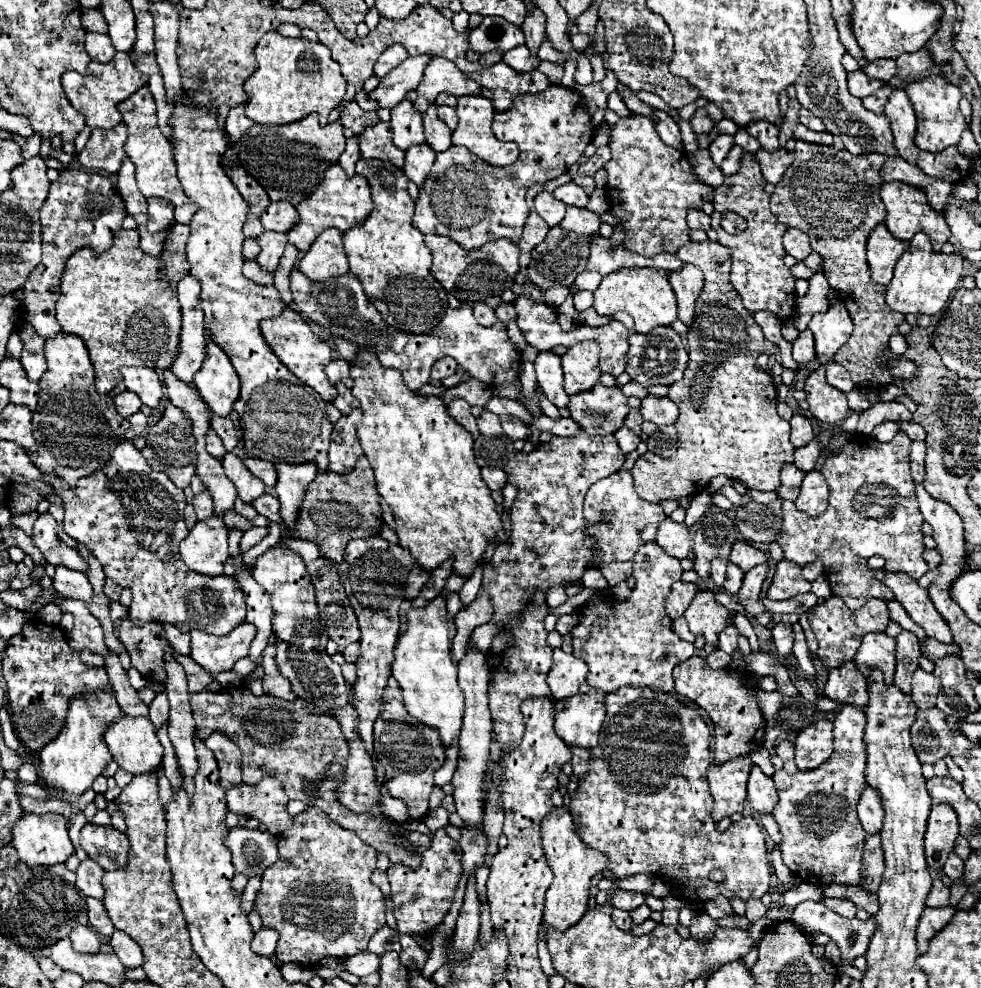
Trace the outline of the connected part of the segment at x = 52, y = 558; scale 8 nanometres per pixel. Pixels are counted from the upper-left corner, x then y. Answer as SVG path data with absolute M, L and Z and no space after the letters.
M42 513L36 519L34 531L32 531L34 533L32 535L34 547L38 547L42 551L42 555L46 557L48 563L52 563L52 565L64 563L70 569L86 573L88 565L82 561L82 557L78 555L76 549L72 549L60 541L60 537L56 535L56 529L58 529L58 523L54 521L54 517L50 513Z

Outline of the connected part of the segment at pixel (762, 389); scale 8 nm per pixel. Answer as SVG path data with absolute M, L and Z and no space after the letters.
M712 241L686 243L676 253L684 263L696 265L704 273L704 289L696 301L694 323L688 331L688 369L684 377L670 385L668 397L680 407L676 423L678 448L674 457L660 459L654 453L638 457L632 467L634 489L640 499L660 503L664 499L690 497L700 493L708 481L716 475L726 475L734 481L742 481L748 489L776 491L780 487L780 469L784 463L794 463L794 447L790 443L790 423L776 413L776 387L766 371L756 367L756 357L764 353L762 329L754 323L752 313L744 309L742 299L730 285L730 251L728 247Z

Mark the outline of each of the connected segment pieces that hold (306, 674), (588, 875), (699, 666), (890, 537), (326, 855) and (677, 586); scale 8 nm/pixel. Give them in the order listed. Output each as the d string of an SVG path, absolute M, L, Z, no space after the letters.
M274 545L256 559L252 577L264 587L270 595L272 605L272 629L276 635L276 663L280 673L290 679L292 691L310 703L316 705L320 713L332 713L336 707L350 703L350 687L344 683L340 665L326 655L324 647L328 635L318 621L318 609L314 599L314 587L306 571L304 559L288 547Z
M554 807L544 819L542 819L542 845L548 859L550 869L554 871L554 881L546 891L546 909L544 909L544 927L566 931L574 923L580 921L580 917L588 909L588 889L590 881L596 873L606 869L610 863L600 851L594 851L588 847L574 831L572 815L568 807Z
M694 655L692 659L678 663L674 667L676 693L688 697L692 703L702 707L714 723L714 731L716 731L714 763L724 763L728 759L754 753L764 743L766 723L764 723L762 711L756 703L756 697L752 691L752 681L748 677L732 677L732 675L748 675L748 673L740 673L732 667L718 669L718 671L708 669L706 659L698 657L698 655Z
M904 431L888 443L880 443L872 435L854 437L834 457L828 457L822 467L822 475L830 485L828 509L822 515L810 517L797 510L793 501L782 502L784 533L778 537L778 545L784 551L784 559L800 567L804 561L822 561L832 595L840 597L850 609L860 609L872 597L894 599L892 591L874 579L866 567L872 555L882 555L886 559L884 571L890 573L906 573L912 579L920 579L928 571L928 563L922 559L926 547L920 527L924 519L910 477L910 443Z
M308 807L304 813L300 813L300 815L294 817L292 829L284 831L284 833L278 837L278 849L280 849L280 859L278 859L272 867L268 867L268 871L264 871L264 875L262 875L262 887L260 887L258 897L256 897L256 903L254 903L254 911L260 913L262 925L264 925L266 929L278 931L278 935L280 935L278 945L276 945L276 957L278 957L278 961L280 961L280 963L300 963L300 965L312 967L312 965L316 965L316 963L318 963L320 959L324 959L324 957L340 957L340 959L344 959L344 957L352 957L352 955L358 955L358 953L366 951L366 945L368 945L370 937L372 937L380 927L386 925L386 917L384 917L384 911L386 911L384 895L382 895L382 891L370 881L370 875L372 875L372 871L376 869L376 851L374 851L372 847L368 847L356 833L352 833L352 831L348 831L348 829L342 829L340 825L336 825L334 821L330 821L330 819L326 817L326 813L320 811L320 809L316 809L316 807Z
M682 581L674 583L672 591L670 591L670 595L664 603L670 619L678 619L686 611L686 607L694 599L694 595L696 595L696 585L688 585L688 583L682 583Z

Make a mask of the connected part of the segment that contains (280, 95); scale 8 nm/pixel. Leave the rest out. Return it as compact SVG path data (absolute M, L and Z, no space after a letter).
M278 31L266 33L254 49L258 69L244 83L250 101L246 103L246 115L262 125L286 125L304 119L310 113L320 115L320 125L328 123L328 115L340 105L346 93L346 81L342 79L340 65L330 59L330 51L314 41L286 39Z

